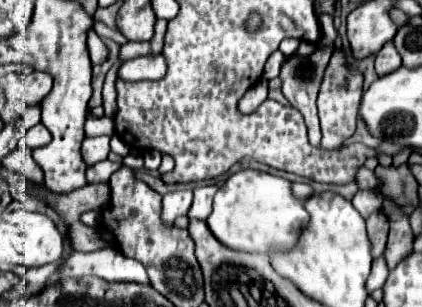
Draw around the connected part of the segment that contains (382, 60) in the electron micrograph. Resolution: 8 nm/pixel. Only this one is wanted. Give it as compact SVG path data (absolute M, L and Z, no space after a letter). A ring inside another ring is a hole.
M388 41L388 43L376 53L374 65L376 65L378 75L386 75L386 73L390 73L390 71L394 71L394 69L398 69L398 67L402 65L400 55L398 55L398 51L396 51L396 47L394 47L392 41Z

